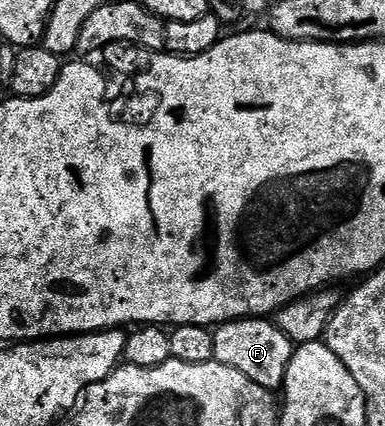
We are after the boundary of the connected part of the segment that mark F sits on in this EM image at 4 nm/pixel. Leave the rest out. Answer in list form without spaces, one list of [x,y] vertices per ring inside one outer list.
[[[244,317],[238,321],[224,321],[214,330],[213,355],[225,367],[241,371],[245,379],[253,379],[261,387],[272,391],[283,388],[283,380],[289,371],[289,363],[296,351],[296,344],[279,330],[274,320],[262,317]]]

